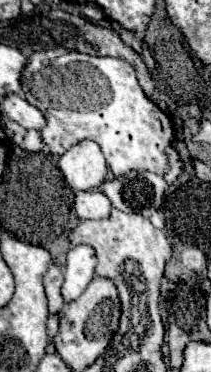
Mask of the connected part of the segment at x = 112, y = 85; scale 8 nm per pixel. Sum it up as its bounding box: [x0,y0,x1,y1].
[20,51,172,177]

